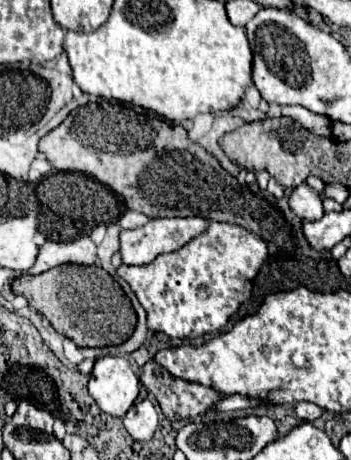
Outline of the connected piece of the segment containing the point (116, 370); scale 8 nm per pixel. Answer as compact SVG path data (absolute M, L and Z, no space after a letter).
M105 356L95 362L87 390L105 414L123 418L139 396L139 380L125 356Z

